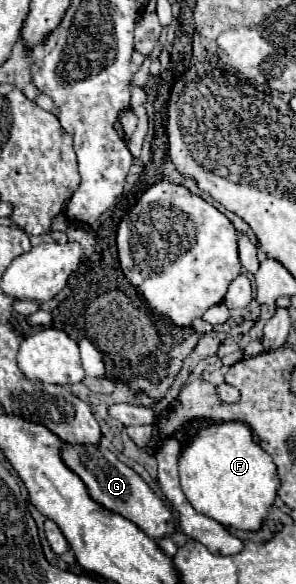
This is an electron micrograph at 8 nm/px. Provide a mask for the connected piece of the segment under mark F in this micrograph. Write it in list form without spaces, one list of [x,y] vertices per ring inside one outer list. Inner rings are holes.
[[[236,421],[198,429],[182,451],[178,471],[182,491],[198,513],[240,531],[260,531],[280,489],[272,457],[252,439],[252,431]]]

